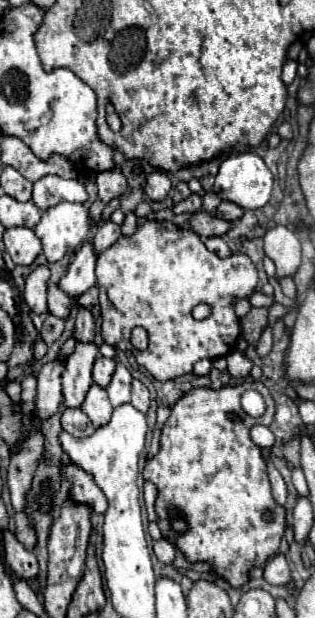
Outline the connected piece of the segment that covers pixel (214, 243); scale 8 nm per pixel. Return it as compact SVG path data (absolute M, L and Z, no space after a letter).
M208 237L208 239L206 239L206 247L208 247L212 253L216 253L218 257L230 257L230 255L232 255L232 251L230 251L230 247L226 245L224 237Z

